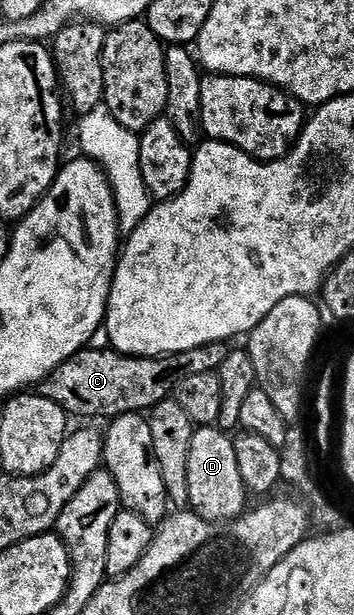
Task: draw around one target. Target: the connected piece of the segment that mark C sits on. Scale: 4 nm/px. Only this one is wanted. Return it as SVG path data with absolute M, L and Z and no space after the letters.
M225 343L196 346L196 350L171 352L168 356L126 356L113 350L87 347L68 358L44 381L44 394L74 416L123 416L126 412L145 413L167 398L184 378L217 372L228 351Z

